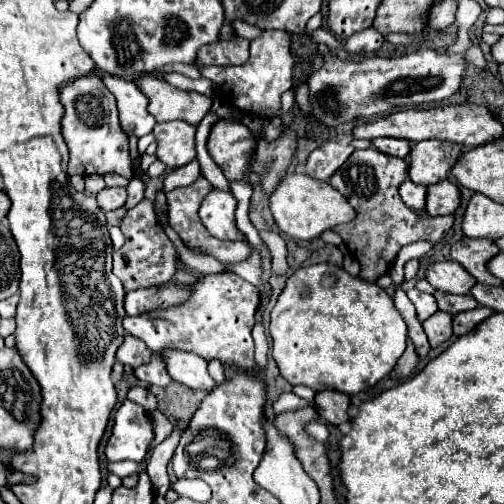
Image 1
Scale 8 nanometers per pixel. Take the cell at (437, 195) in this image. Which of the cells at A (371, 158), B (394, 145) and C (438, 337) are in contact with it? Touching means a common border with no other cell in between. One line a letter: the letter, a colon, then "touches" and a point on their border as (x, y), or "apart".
A: touches (438, 216)
B: apart
C: apart

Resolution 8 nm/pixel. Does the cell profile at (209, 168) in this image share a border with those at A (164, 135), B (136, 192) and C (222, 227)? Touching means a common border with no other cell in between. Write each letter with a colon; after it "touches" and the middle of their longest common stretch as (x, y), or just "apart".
A: touches (195, 143)
B: apart
C: touches (221, 190)

